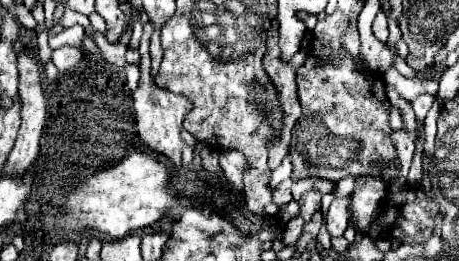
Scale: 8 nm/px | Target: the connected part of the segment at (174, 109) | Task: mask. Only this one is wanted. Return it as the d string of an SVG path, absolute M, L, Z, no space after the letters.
M148 22L144 26L144 34L140 38L140 48L138 48L140 54L142 54L142 58L140 58L140 84L138 84L138 88L131 92L135 130L137 134L140 134L140 142L146 148L170 158L174 168L180 172L180 168L182 168L180 160L182 160L182 148L184 148L180 132L182 132L182 122L184 122L186 114L190 112L190 100L182 98L182 94L172 94L172 92L162 90L154 84L154 80L150 76L150 52L148 52L150 34L152 34L152 24Z

